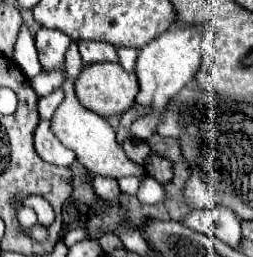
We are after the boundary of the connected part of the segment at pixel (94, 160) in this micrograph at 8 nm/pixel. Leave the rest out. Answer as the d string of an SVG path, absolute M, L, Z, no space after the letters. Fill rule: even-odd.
M71 40L70 46L66 54L66 73L67 81L63 85L65 89L65 99L63 103L57 107L53 119L51 119L51 127L55 129L55 135L59 137L59 141L69 147L71 151L75 151L77 161L91 173L95 175L103 175L103 177L125 177L125 175L135 175L135 177L145 177L145 169L141 165L137 165L135 161L129 159L127 163L127 153L123 151L123 147L117 141L117 133L115 129L109 125L109 121L89 109L85 109L77 97L75 97L74 81L81 72L83 61L78 51L77 41Z

